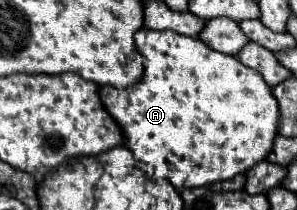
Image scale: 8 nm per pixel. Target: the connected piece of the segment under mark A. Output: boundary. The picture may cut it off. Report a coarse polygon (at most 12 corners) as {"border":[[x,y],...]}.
{"border":[[175,31],[99,87],[139,167],[177,191],[267,157],[263,77]]}

